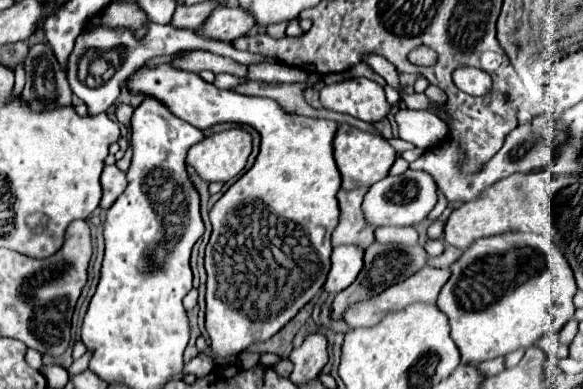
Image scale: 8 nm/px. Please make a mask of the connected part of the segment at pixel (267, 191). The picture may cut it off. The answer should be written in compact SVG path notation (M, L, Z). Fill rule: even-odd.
M160 64L158 68L154 70L148 70L148 68L140 68L130 80L128 80L128 88L132 92L142 92L146 96L154 96L158 98L160 102L164 102L178 118L190 122L192 126L200 128L200 130L206 130L214 124L222 124L222 122L230 122L230 124L248 124L252 126L258 134L260 134L260 154L254 162L254 166L240 178L236 180L228 190L226 194L214 204L214 208L210 210L210 222L212 222L212 236L210 236L210 242L206 246L206 272L208 272L208 290L206 290L206 332L212 340L212 352L218 356L218 358L234 358L238 356L242 350L246 350L250 344L254 342L262 342L262 340L268 340L272 338L280 328L284 328L298 312L304 304L310 302L310 298L322 288L328 272L330 272L330 254L332 254L332 246L330 246L330 234L334 230L334 226L338 224L338 200L336 200L336 192L340 190L340 172L336 168L336 160L334 160L334 148L332 148L332 140L334 140L334 134L336 134L336 128L340 126L338 122L334 120L326 120L326 118L308 118L308 116L300 116L300 114L294 114L294 112L286 112L276 100L270 100L270 98L260 98L260 96L244 96L244 94L238 94L234 90L218 90L214 84L208 84L206 80L202 80L198 74L192 74L192 72L186 72L186 70L176 70L168 64Z

